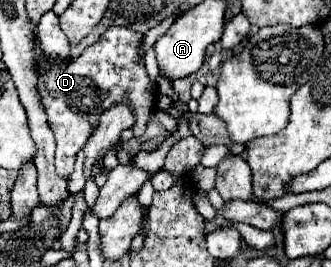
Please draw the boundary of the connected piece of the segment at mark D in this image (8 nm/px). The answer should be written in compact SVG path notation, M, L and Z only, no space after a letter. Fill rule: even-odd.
M111 25L93 45L89 45L77 59L53 59L49 61L41 51L39 43L33 47L35 55L35 73L37 73L37 91L45 107L51 131L57 139L55 169L59 177L69 177L77 153L83 149L87 139L99 125L103 111L117 103L127 103L135 115L133 135L141 137L149 117L155 113L155 95L157 85L149 79L143 63L143 33Z

